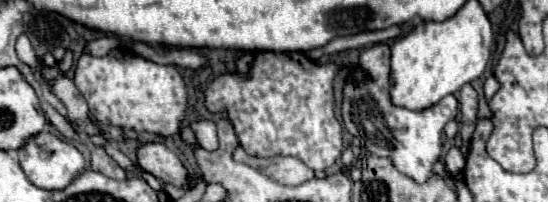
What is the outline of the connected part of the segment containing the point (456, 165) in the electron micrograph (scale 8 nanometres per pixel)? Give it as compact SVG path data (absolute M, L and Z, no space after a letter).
M452 146L446 154L446 168L450 172L460 172L464 166L466 166L466 160L464 160L462 152L458 150L458 146Z

